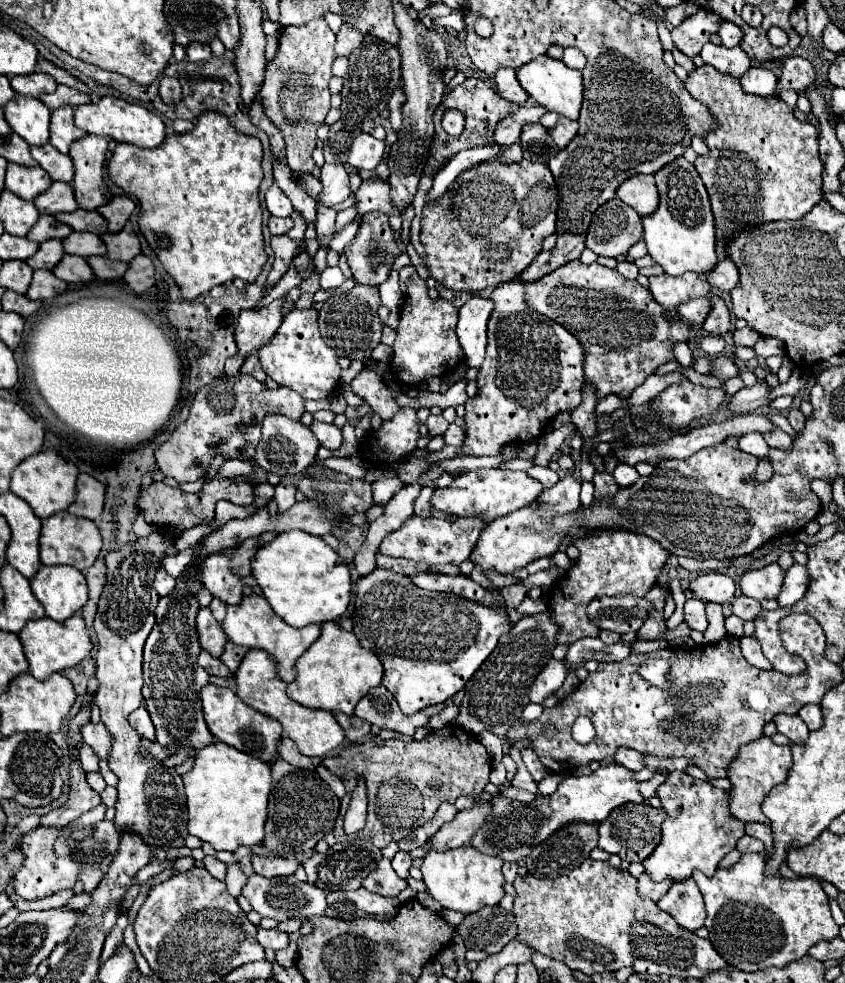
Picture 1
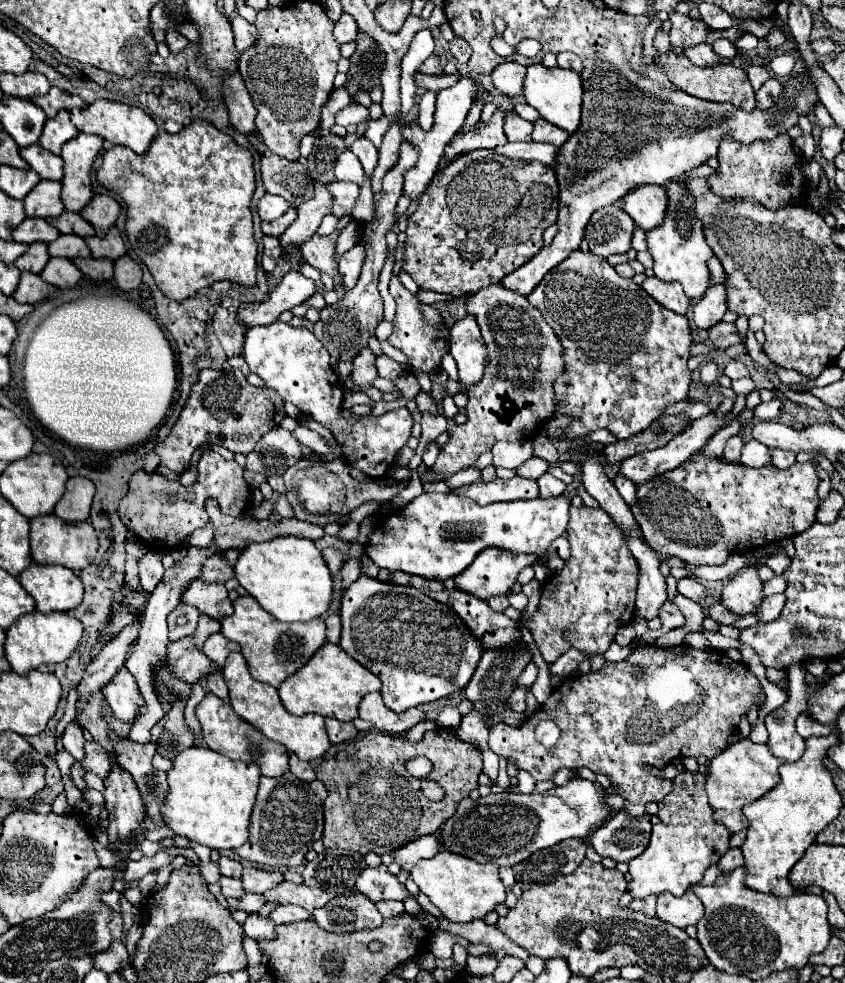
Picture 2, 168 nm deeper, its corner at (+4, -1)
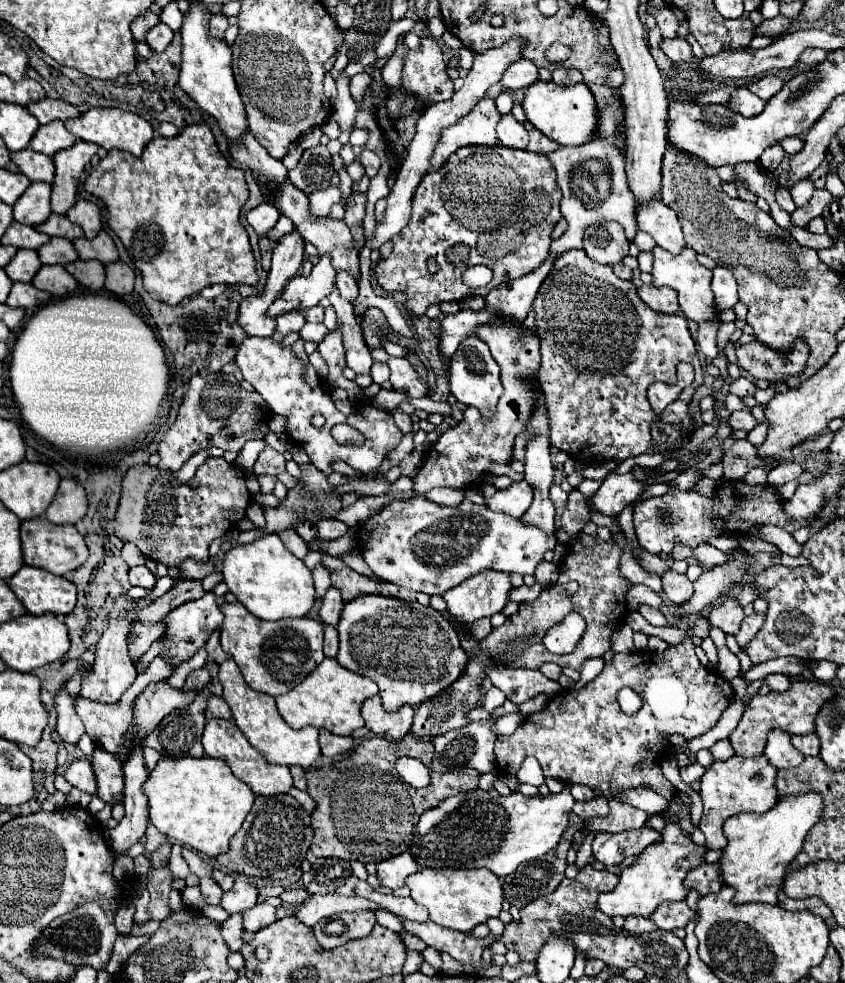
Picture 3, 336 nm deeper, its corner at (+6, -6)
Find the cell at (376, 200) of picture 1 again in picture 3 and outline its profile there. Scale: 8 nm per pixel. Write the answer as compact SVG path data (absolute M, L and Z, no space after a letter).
M328 186L326 190L318 190L308 196L310 200L310 214L314 216L326 216L330 212L330 206L340 200L342 192L334 186Z

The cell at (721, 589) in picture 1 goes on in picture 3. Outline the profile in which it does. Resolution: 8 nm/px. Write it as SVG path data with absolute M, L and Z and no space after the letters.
M670 570L662 576L662 592L666 594L666 598L670 602L678 604L678 602L684 602L694 592L694 588L692 588L692 582L686 576Z

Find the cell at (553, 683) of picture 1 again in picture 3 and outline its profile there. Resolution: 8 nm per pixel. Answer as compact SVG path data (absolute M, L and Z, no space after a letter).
M506 700L502 706L498 706L492 714L492 720L482 720L482 722L470 722L468 726L464 726L462 730L452 730L446 732L444 736L436 736L432 740L434 744L434 760L432 760L432 770L434 772L454 772L460 768L474 768L480 774L484 772L496 772L496 762L494 762L494 742L496 742L496 734L492 730L492 724L496 718L510 714L510 712L518 712L516 704Z

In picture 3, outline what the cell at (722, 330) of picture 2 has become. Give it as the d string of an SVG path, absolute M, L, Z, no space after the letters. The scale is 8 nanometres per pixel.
M754 340L736 350L738 364L752 374L754 378L764 378L770 384L784 384L790 376L800 376L804 372L808 360L808 344L804 340L796 340L794 350L790 354L780 354L770 346Z

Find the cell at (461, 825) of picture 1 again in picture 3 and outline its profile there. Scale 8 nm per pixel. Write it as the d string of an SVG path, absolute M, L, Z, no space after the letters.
M408 852L376 864L376 876L378 876L380 886L392 888L392 890L404 886L404 880L416 870L418 870L418 864L414 864L414 858L410 858Z

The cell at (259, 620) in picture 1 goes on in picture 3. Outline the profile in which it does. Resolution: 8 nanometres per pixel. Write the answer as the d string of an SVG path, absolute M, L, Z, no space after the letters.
M240 602L222 604L224 624L220 628L222 650L232 656L238 664L246 684L256 692L270 696L280 696L298 686L322 660L322 640L324 626L318 620L298 618L298 620L278 620L266 622L252 616Z

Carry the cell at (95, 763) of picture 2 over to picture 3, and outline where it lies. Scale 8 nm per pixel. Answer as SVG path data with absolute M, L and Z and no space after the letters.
M74 760L64 778L78 790L86 794L96 794L96 782L94 782L94 772L90 770L90 760Z

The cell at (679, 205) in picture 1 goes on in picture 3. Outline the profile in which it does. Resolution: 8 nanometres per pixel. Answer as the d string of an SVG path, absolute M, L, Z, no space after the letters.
M656 246L654 250L654 268L652 268L652 278L654 278L654 286L668 286L674 288L678 292L678 302L680 302L680 310L686 318L694 320L696 324L700 322L714 322L716 326L720 324L720 316L714 304L714 292L710 288L710 280L712 280L712 270L708 270L706 266L700 266L696 260L696 252L694 250L682 250L682 254L672 256L670 252L662 250L660 246Z

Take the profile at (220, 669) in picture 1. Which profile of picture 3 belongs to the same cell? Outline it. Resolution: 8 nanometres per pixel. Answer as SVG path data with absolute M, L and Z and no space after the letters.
M212 696L208 706L206 706L206 718L224 718L224 720L230 720L232 714L230 714L230 708L226 706L226 702L220 698L220 696Z

